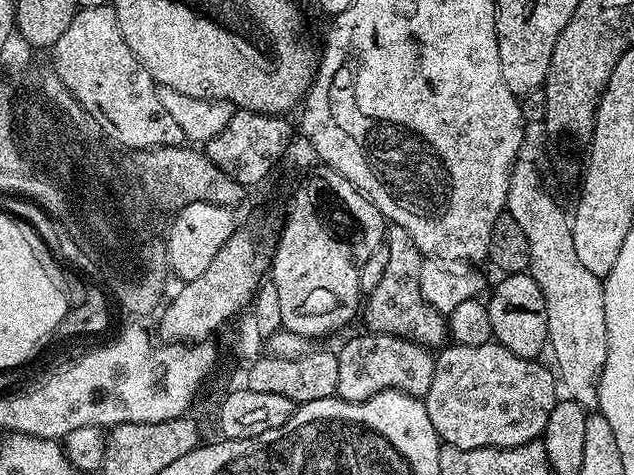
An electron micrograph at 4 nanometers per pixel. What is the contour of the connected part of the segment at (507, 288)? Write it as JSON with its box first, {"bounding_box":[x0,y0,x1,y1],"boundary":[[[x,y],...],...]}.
{"bounding_box":[487,272,549,358],"boundary":[[[528,272],[510,273],[500,279],[502,281],[494,287],[493,294],[487,297],[496,344],[507,347],[507,351],[520,357],[540,358],[540,353],[547,349],[549,328],[547,307],[543,291],[539,291],[539,283],[535,283],[535,279]]]}

